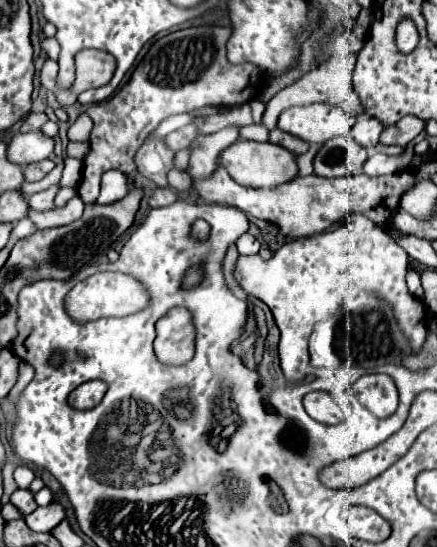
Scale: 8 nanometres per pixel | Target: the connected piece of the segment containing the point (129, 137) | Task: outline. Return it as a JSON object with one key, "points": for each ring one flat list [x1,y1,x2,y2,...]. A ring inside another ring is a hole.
{"points":[[190,27,190,29,182,29,154,41,148,53,144,55,144,59,134,69,130,81,114,97,102,103,94,103,86,109,86,113,94,121,94,129,90,133,90,151,88,151,88,157,84,159,84,179,80,181,80,187,78,187,78,195,82,197,84,203,96,201,100,191,100,177,104,171,120,169,122,173,130,175,136,169,134,155,138,147,142,147,146,135,150,135,166,117,176,113,196,111,206,105,234,107,256,97,256,95,248,95,248,97,240,95,250,85,250,77,256,69,254,65,232,65,226,59,226,41,230,39,230,33,232,33,230,27]]}

